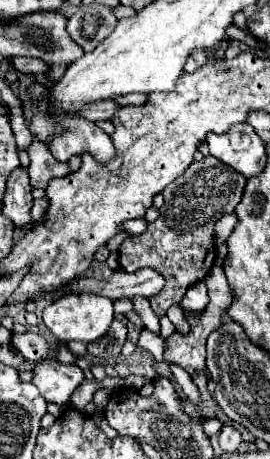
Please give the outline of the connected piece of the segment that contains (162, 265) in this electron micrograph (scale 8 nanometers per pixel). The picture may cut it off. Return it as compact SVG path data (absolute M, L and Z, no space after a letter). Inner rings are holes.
M214 157L194 161L184 175L162 191L166 205L160 207L160 217L154 223L148 223L142 235L122 241L118 249L118 263L126 273L150 267L166 279L164 289L156 297L150 297L151 308L159 318L166 315L168 307L182 301L190 285L202 281L210 273L216 259L214 223L234 211L242 199L244 185L244 175Z

